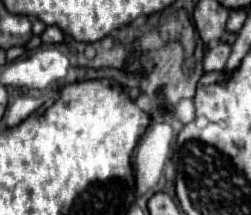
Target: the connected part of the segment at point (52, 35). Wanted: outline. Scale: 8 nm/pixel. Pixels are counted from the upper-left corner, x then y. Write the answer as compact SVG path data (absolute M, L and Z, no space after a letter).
M47 26L45 32L41 34L43 44L61 44L63 38L65 38L65 34L63 34L63 30L57 28L57 26Z

